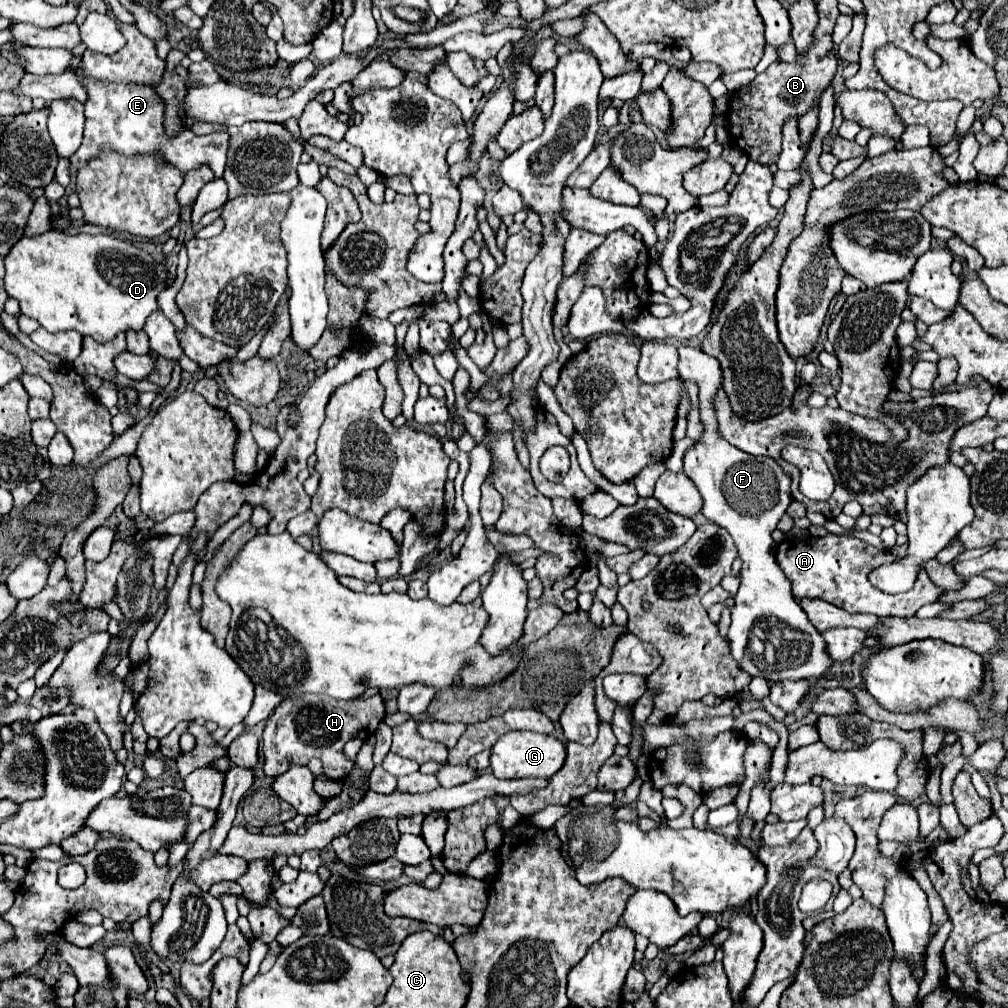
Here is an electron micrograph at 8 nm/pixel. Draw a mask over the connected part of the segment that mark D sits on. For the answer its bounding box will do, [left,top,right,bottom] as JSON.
[4,230,168,340]

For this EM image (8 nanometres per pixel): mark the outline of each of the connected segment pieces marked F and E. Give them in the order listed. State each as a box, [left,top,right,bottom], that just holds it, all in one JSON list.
[[678,346,834,682],[70,22,230,178]]

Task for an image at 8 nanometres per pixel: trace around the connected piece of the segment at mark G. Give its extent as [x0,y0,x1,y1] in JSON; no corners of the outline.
[490,730,566,778]

